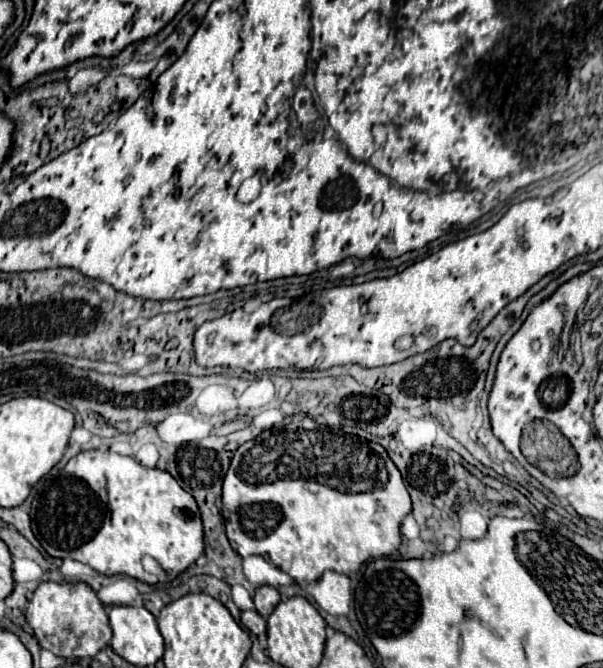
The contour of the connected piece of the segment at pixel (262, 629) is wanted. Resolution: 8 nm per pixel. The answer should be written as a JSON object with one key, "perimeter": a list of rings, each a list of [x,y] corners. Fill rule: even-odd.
{"perimeter":[[[244,610],[240,614],[240,622],[252,632],[258,636],[260,644],[266,646],[266,620],[256,612],[256,610]]]}

